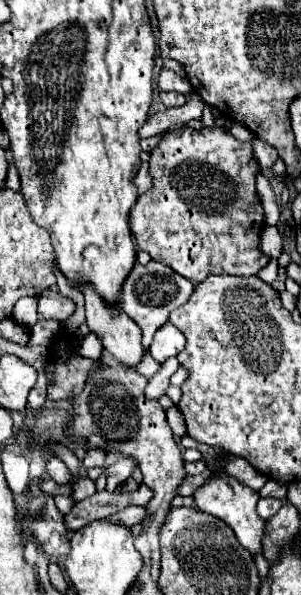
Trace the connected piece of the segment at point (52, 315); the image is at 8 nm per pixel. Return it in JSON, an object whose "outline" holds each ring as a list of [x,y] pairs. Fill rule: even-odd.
{"outline":[[[44,291],[38,295],[38,315],[44,319],[56,319],[66,321],[74,313],[76,305],[72,299],[62,297],[58,291]]]}

